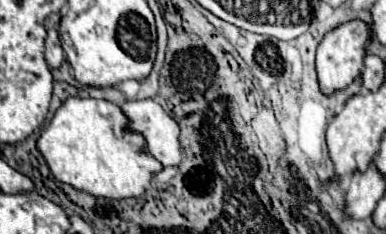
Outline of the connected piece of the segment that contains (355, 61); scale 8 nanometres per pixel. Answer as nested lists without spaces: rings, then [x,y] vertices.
[[[348,20],[324,34],[316,50],[316,74],[318,74],[318,84],[322,94],[330,96],[332,92],[350,86],[356,80],[356,76],[360,76],[364,68],[362,58],[366,54],[364,52],[366,40],[368,40],[368,28],[362,20]]]

